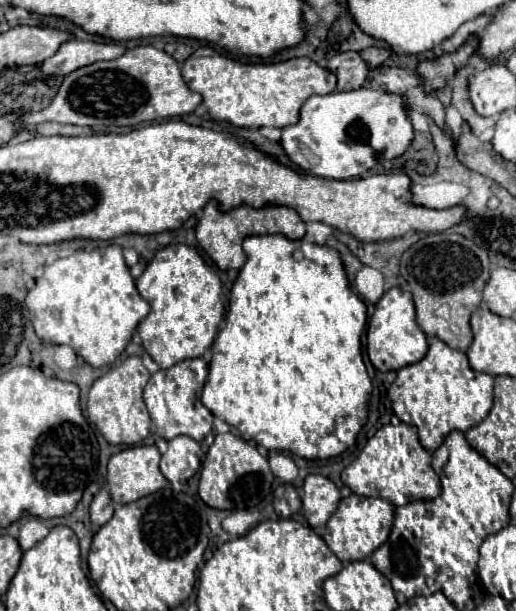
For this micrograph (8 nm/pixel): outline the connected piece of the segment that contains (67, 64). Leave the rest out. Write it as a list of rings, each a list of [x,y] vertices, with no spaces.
[[[69,40],[65,42],[59,52],[51,58],[47,58],[41,64],[43,76],[57,74],[65,76],[71,74],[77,68],[89,66],[99,60],[115,60],[127,52],[125,46],[117,42],[89,42],[89,40]]]

